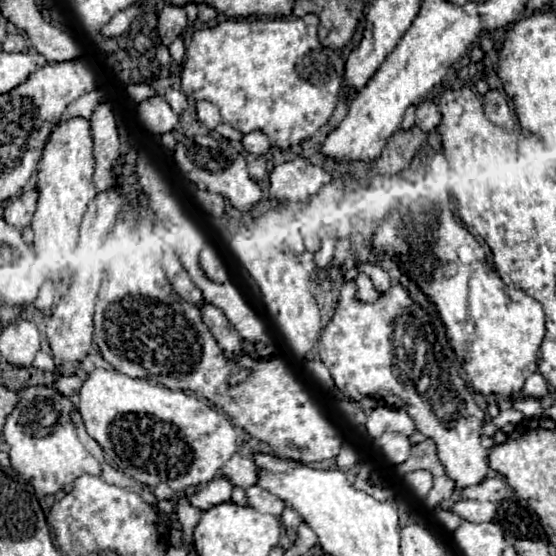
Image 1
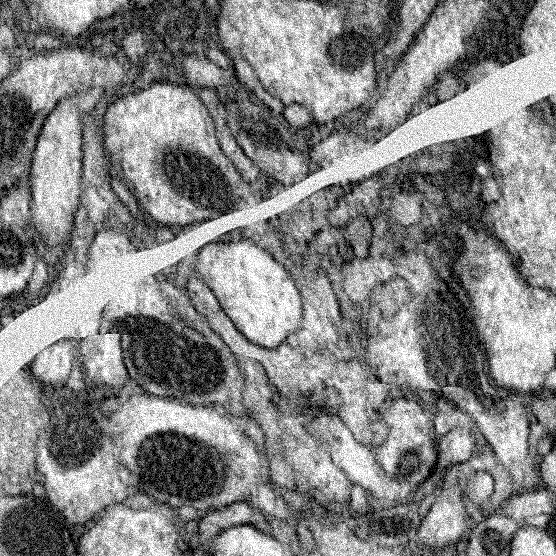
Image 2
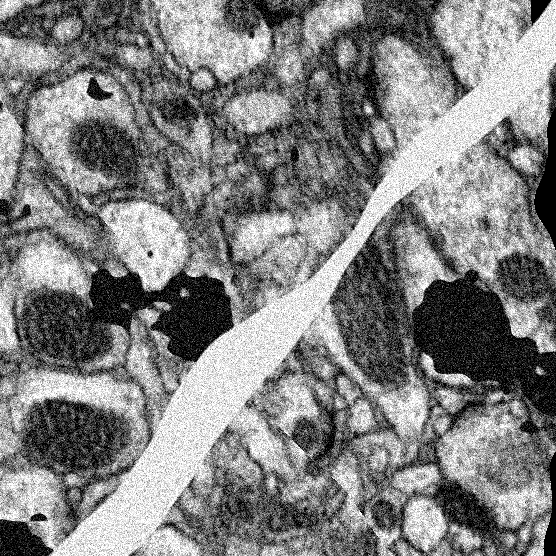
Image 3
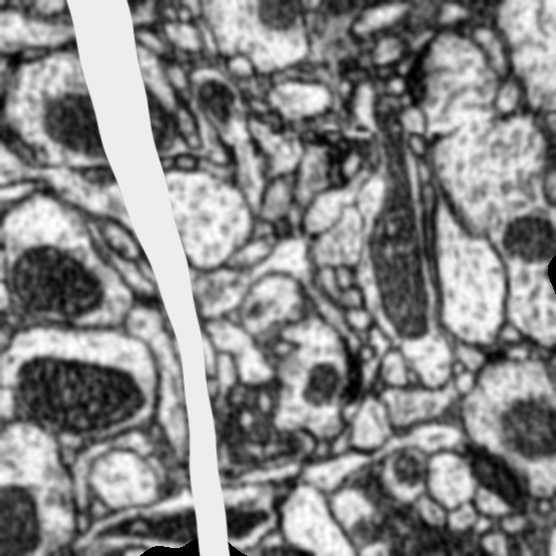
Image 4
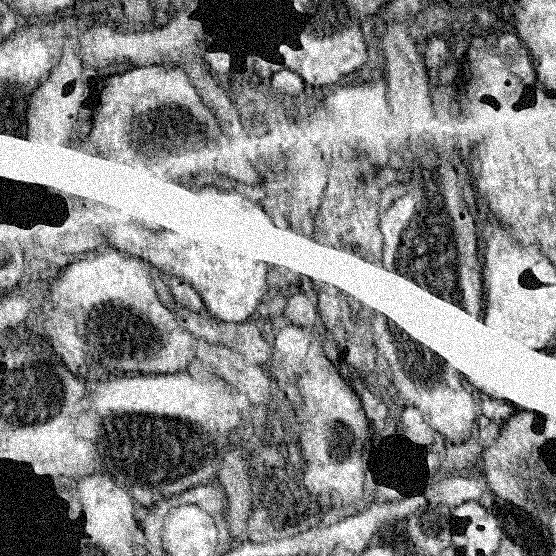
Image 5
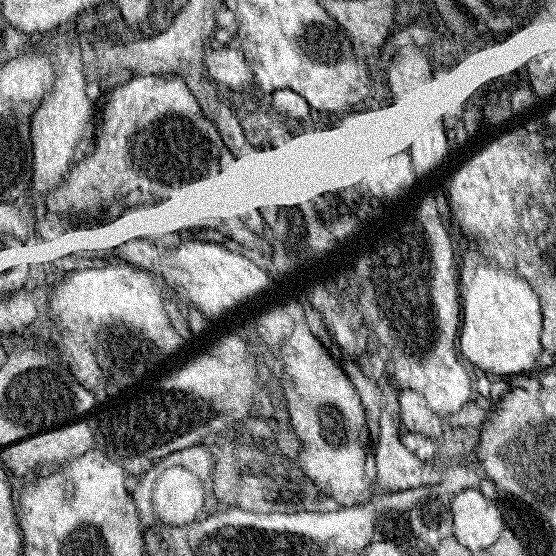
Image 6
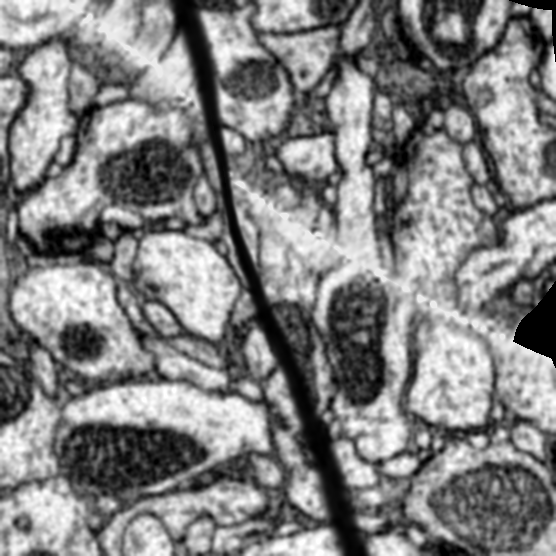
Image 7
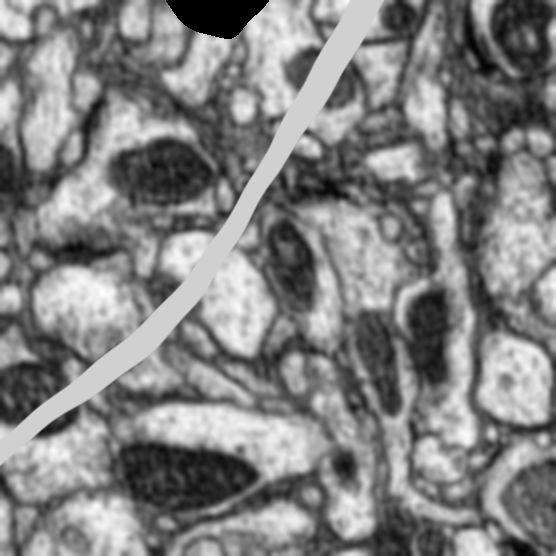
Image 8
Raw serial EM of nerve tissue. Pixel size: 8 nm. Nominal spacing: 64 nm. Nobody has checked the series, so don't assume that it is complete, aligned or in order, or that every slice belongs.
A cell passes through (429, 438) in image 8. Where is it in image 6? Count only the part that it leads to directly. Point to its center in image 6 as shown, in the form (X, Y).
(416, 418)

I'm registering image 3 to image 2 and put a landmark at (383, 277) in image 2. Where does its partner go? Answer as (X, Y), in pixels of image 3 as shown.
(282, 231)

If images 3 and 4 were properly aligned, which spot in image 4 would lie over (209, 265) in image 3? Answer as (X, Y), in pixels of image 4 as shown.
(279, 242)

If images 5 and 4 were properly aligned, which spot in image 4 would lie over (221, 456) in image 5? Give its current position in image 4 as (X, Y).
(161, 402)

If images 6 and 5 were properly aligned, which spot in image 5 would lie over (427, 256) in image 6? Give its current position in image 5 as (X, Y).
(453, 243)

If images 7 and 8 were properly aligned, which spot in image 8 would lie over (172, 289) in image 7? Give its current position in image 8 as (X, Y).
(208, 303)

